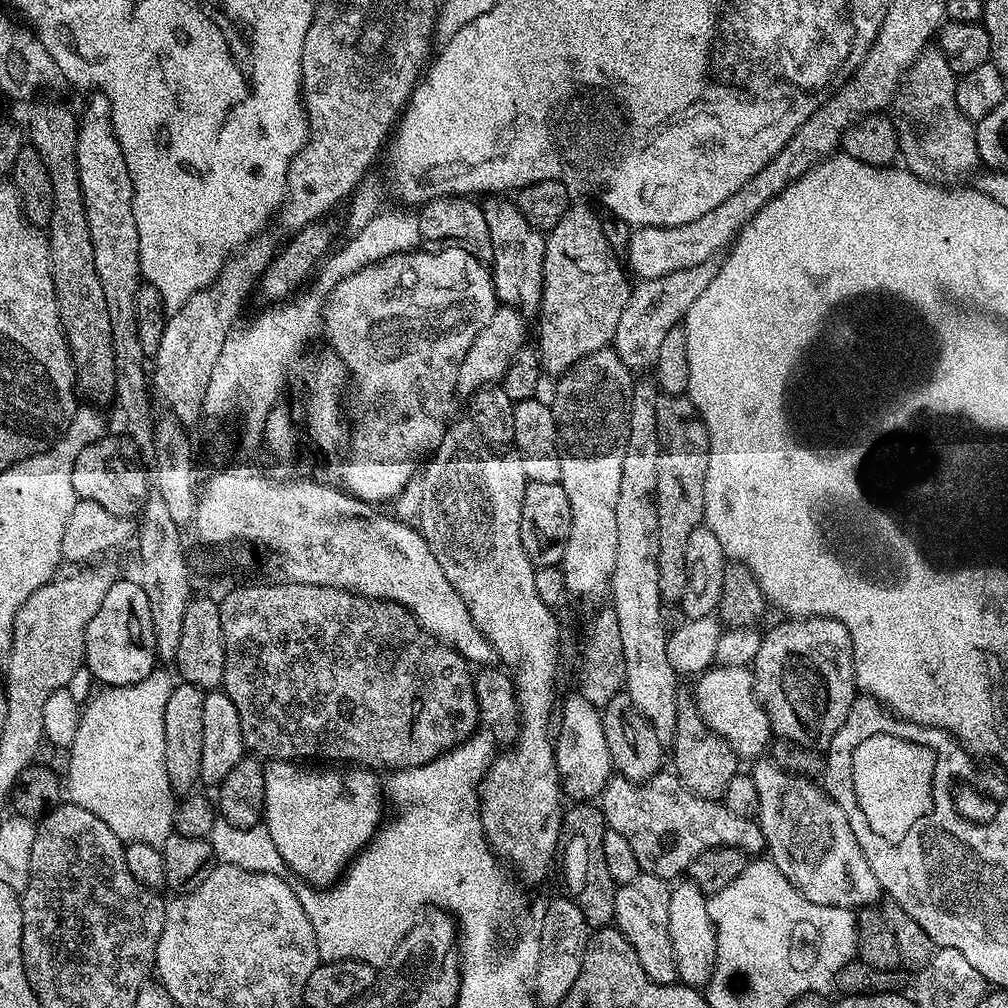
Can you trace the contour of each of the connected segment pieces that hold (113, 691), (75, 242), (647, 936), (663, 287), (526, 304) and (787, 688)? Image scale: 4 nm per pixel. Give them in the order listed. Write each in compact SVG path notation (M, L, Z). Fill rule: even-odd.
M157 670L142 682L97 691L83 705L78 734L67 753L67 799L102 818L122 842L153 839L152 788L168 790L172 786L166 774L164 741L164 711L174 687L169 672Z
M60 100L36 104L28 116L27 139L42 156L54 192L53 216L46 225L46 235L52 255L52 277L60 325L64 327L68 349L72 351L76 382L79 391L92 399L89 401L111 401L116 390L116 355L106 294L102 294L102 282L98 278L98 270L94 270L94 242L90 242L90 226L86 222L86 206L78 178L76 147L79 133L77 113L72 113Z
M641 874L634 882L619 885L614 898L615 927L634 946L634 954L638 954L638 962L642 962L642 970L648 977L659 984L675 984L676 963L674 962L674 946L670 942L670 884L669 881Z
M713 258L698 266L690 266L686 270L674 270L670 274L662 274L660 278L640 280L637 288L635 285L629 291L626 310L622 310L622 318L618 318L618 330L614 337L614 351L618 354L618 358L622 358L622 362L629 370L651 369L655 365L658 346L662 346L662 338L666 338L666 334L670 334L670 330L683 321L690 306L694 306L694 298L698 298L698 294L702 294L702 290L706 290L706 286L710 286L710 282L714 282L714 278L720 275L720 265L721 261Z
M492 194L485 200L488 201L483 201L482 207L486 214L486 226L490 226L490 271L496 299L501 305L517 308L525 318L539 317L544 289L545 233L530 226L511 199Z
M829 616L784 618L781 624L774 625L768 633L765 631L761 635L758 654L750 667L756 696L770 718L773 733L779 739L789 740L798 746L827 749L834 734L838 734L842 722L846 722L846 714L850 714L850 706L858 695L852 661L852 639L846 626Z

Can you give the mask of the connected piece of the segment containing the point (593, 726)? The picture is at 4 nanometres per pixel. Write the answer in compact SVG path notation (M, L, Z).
M575 694L564 704L564 713L558 716L558 735L555 737L556 745L556 769L560 771L560 783L563 791L568 792L576 802L592 802L599 797L609 780L614 775L610 746L606 746L606 734L604 733L604 721L602 712L595 704L591 704L583 694Z

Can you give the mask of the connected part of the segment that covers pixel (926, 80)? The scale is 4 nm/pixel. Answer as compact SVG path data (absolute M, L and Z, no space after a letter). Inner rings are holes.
M929 46L908 67L900 91L896 93L896 98L890 105L890 115L898 134L903 167L918 178L930 180L933 184L959 185L961 182L967 181L964 179L972 171L975 173L980 164L980 155L976 145L976 124L965 116L956 101L957 79L957 73L953 72L950 62L939 47Z

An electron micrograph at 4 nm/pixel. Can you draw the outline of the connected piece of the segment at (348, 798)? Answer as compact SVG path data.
M273 760L264 769L264 819L270 838L274 846L278 846L278 854L284 860L285 869L290 873L297 872L301 881L313 886L331 886L344 875L349 864L352 863L353 856L357 856L361 848L364 848L382 827L384 816L384 804L386 796L382 791L382 780L379 780L377 773L371 768L363 766L316 766L320 768L303 768L305 765L291 760Z

